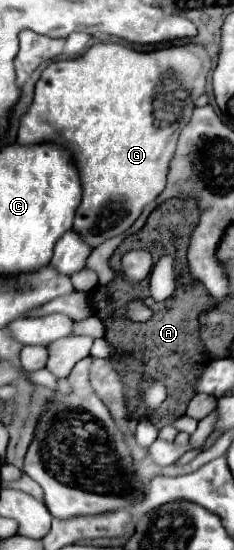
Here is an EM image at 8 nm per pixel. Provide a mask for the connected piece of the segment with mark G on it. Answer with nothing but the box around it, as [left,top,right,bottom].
[17,42,211,248]

